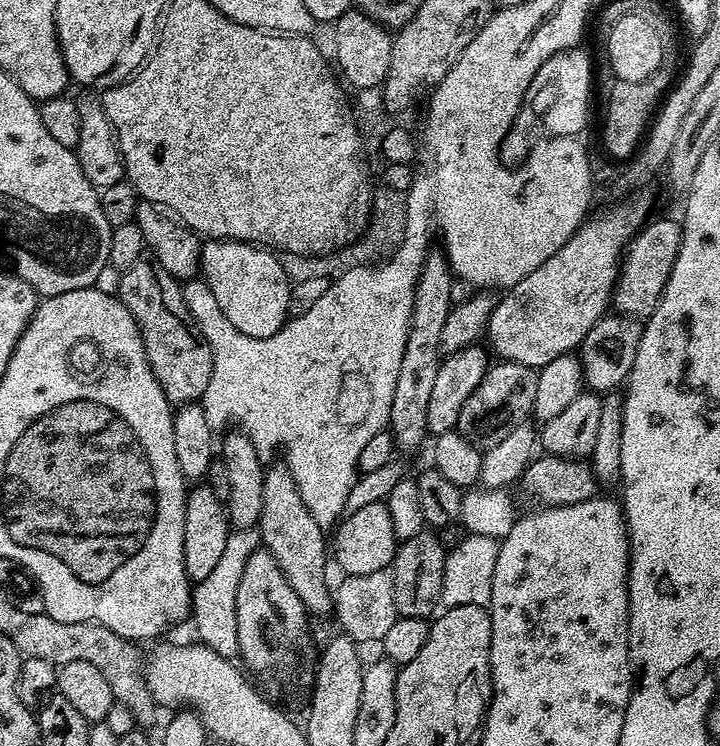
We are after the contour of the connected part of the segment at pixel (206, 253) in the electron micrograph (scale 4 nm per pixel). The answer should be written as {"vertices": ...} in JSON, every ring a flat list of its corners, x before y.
{"vertices":[[209,239,200,250,200,272,208,283,210,294,214,294,214,302,218,302,218,310,226,314,226,319,230,326,234,326,234,330,255,340,265,340,278,334,278,330,289,319,294,303,294,285,275,252,269,252,268,249,254,244,243,244,241,240]]}

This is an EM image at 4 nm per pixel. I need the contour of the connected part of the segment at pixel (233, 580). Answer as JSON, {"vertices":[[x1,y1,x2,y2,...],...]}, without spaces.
{"vertices":[[259,527,237,528,229,531,226,546,222,549,218,562,209,577,195,581,192,590,191,623,196,623,199,643,206,645,214,654,229,658,240,656,238,646,238,586,242,579,242,570,250,554,261,551]]}

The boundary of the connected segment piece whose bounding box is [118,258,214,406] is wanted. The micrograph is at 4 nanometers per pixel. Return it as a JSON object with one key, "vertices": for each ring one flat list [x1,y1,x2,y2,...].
{"vertices":[[141,258,121,273,118,298,126,310,130,310,142,334,146,358,169,404,179,406,199,401,206,386,210,386,214,362,210,346,186,306,181,281,162,270,162,266,155,260]]}

